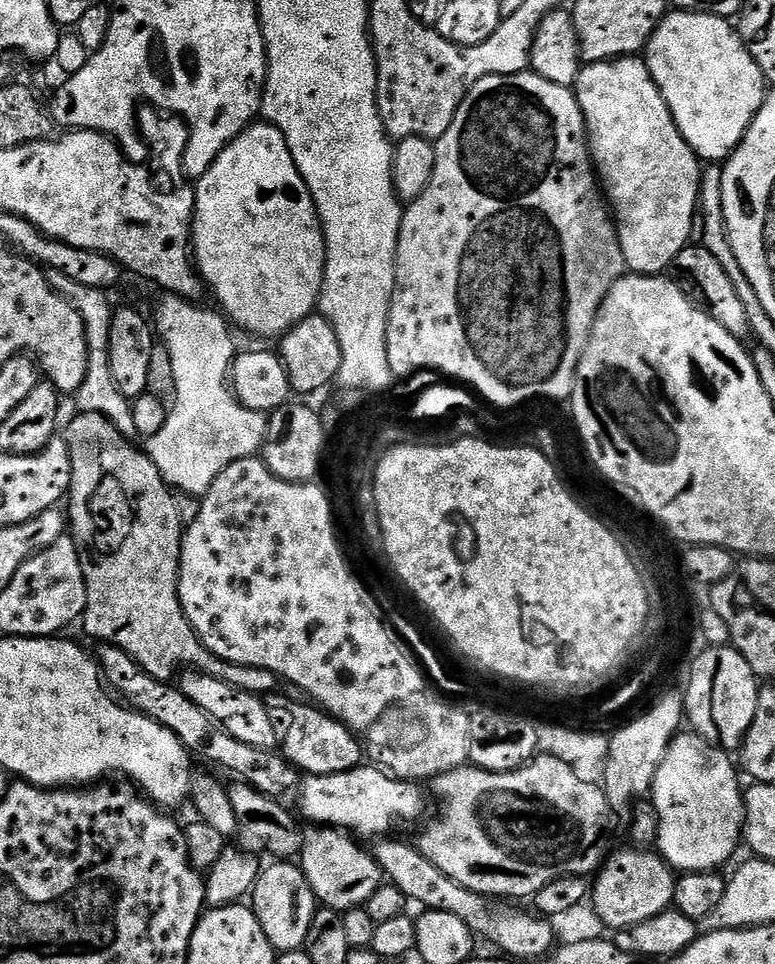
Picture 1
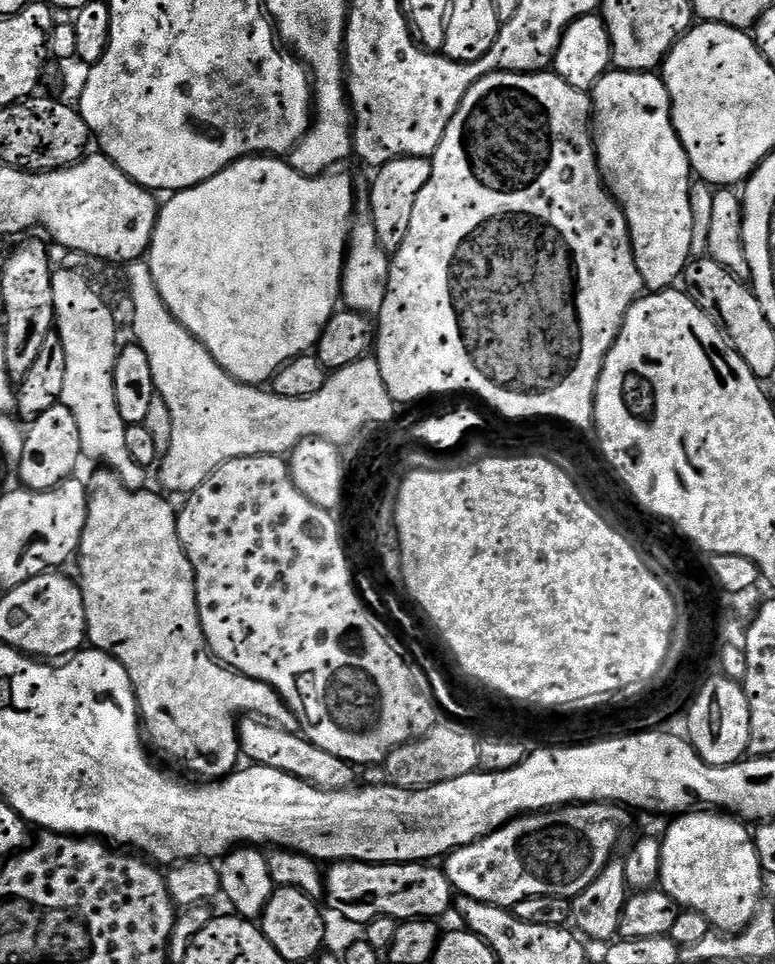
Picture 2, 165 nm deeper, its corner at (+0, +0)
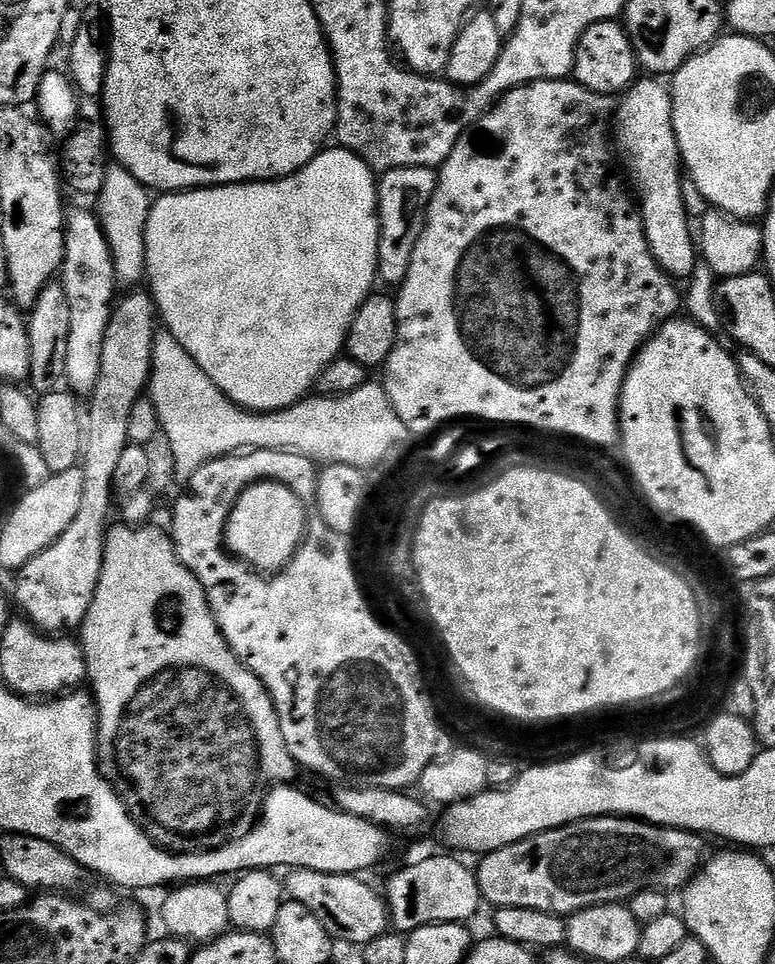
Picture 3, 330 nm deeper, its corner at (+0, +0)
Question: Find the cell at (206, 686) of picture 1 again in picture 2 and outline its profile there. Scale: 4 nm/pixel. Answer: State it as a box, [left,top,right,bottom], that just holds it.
[238,714,357,792]

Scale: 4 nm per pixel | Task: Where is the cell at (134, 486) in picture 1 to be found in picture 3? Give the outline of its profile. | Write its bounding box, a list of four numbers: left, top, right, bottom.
[78,522,298,852]

